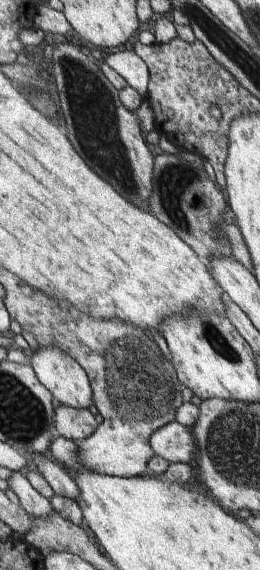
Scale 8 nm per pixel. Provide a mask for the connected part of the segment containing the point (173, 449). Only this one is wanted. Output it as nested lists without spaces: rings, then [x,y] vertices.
[[[176,421],[157,429],[150,436],[150,445],[156,456],[172,462],[195,463],[198,445],[191,429]]]

